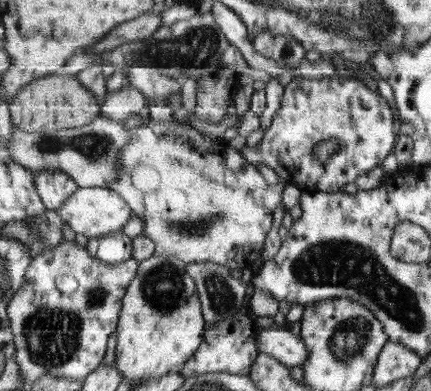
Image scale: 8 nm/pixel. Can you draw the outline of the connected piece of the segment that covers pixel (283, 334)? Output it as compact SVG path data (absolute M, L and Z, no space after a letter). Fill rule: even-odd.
M273 326L268 329L259 328L256 337L260 353L275 356L289 368L302 366L309 358L310 353L301 333L295 334L288 328Z

